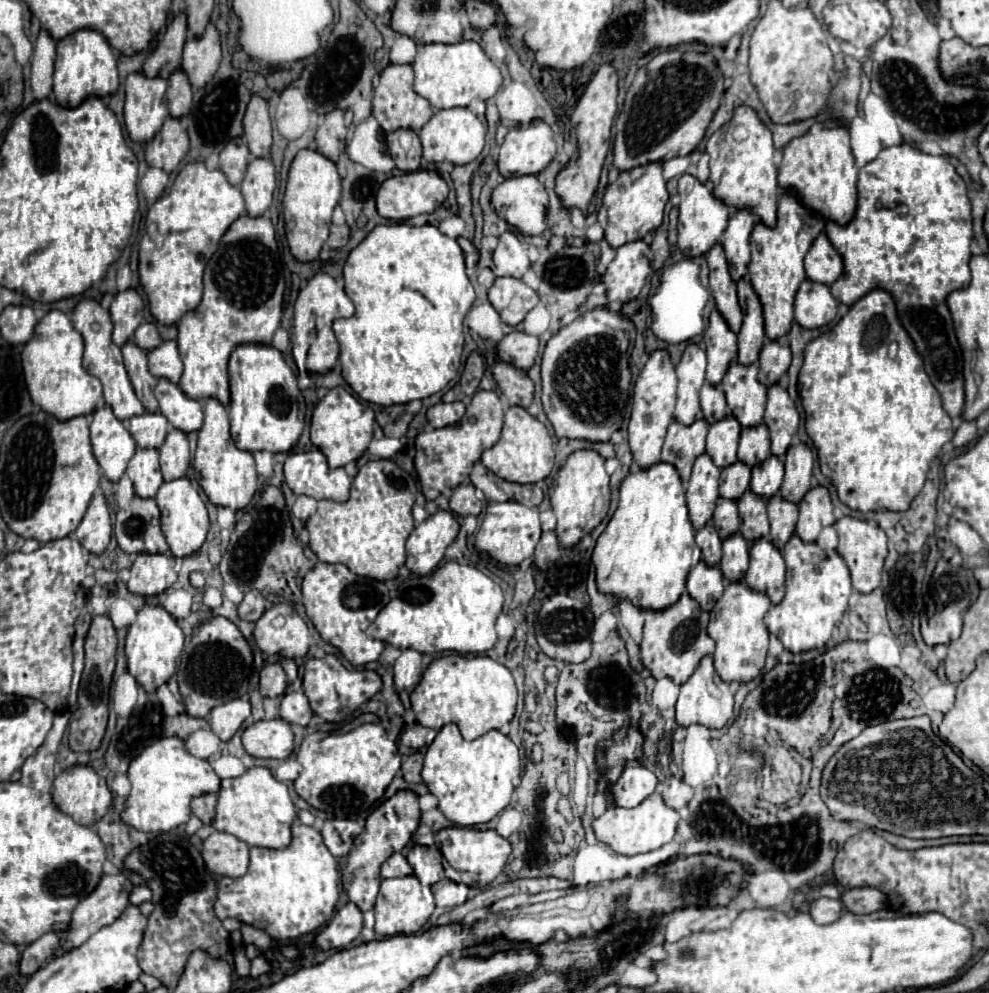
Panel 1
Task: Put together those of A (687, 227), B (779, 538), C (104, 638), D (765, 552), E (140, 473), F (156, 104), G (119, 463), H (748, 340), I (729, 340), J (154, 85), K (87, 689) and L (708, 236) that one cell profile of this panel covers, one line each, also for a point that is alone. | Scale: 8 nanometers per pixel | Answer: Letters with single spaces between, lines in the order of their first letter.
A L
B
C K
D
E
F J
G
H
I

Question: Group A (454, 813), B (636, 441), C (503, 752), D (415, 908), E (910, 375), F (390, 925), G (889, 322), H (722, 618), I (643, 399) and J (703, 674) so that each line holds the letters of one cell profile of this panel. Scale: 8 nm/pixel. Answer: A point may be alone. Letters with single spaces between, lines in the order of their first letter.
A C
B I
D F
E G
H
J

